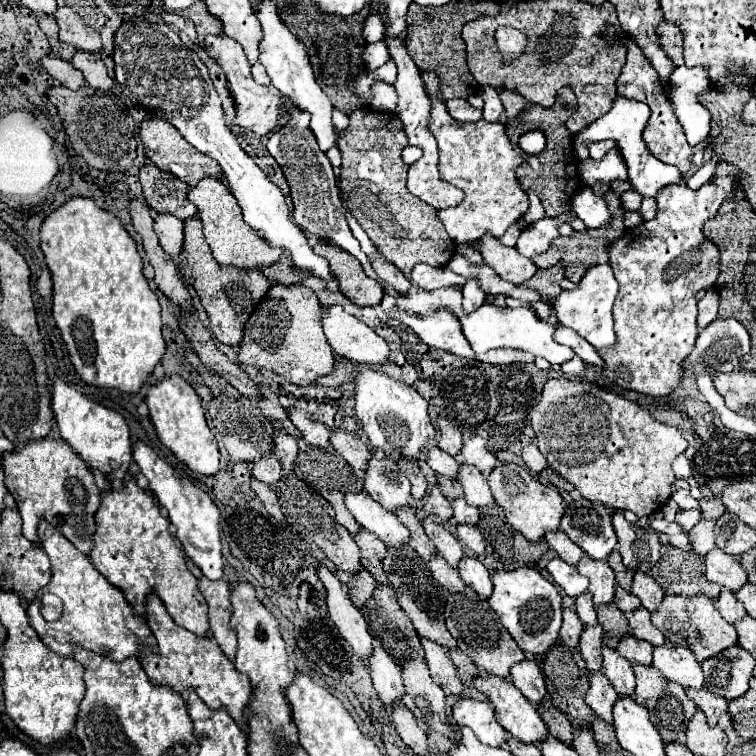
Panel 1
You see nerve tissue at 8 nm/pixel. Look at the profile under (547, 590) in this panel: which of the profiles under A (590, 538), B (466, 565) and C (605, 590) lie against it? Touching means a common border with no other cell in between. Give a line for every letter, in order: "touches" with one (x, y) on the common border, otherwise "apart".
A: apart
B: touches (492, 587)
C: apart

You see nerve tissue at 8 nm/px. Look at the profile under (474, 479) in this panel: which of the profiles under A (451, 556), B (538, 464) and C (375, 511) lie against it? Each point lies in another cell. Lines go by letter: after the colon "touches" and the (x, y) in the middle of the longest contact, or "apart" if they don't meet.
A: apart
B: apart
C: apart

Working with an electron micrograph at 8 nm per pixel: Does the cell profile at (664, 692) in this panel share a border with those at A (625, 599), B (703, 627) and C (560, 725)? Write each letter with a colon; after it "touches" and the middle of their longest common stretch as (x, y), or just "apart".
A: apart
B: apart
C: apart

